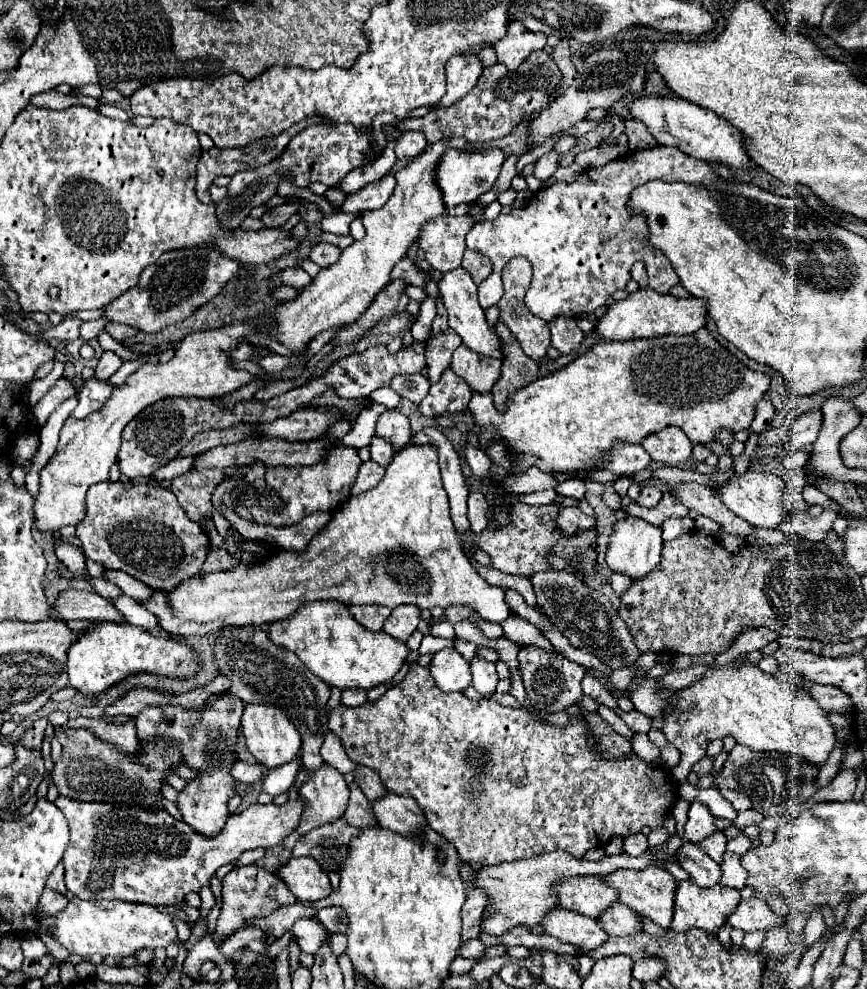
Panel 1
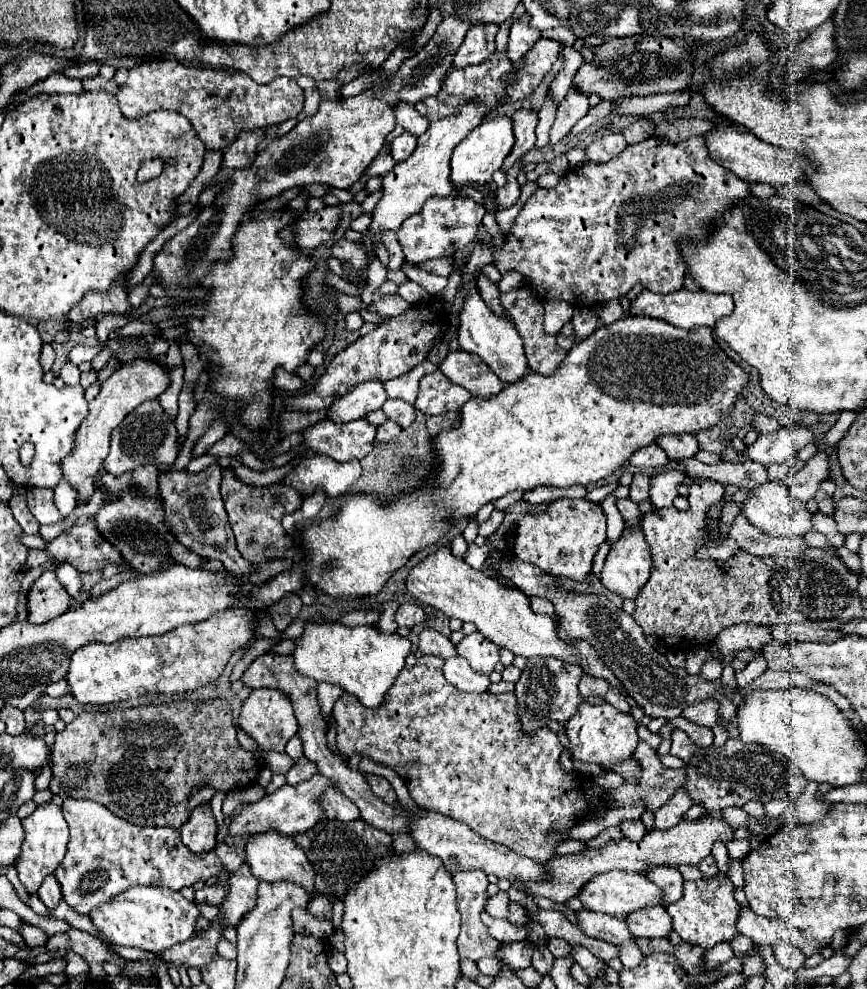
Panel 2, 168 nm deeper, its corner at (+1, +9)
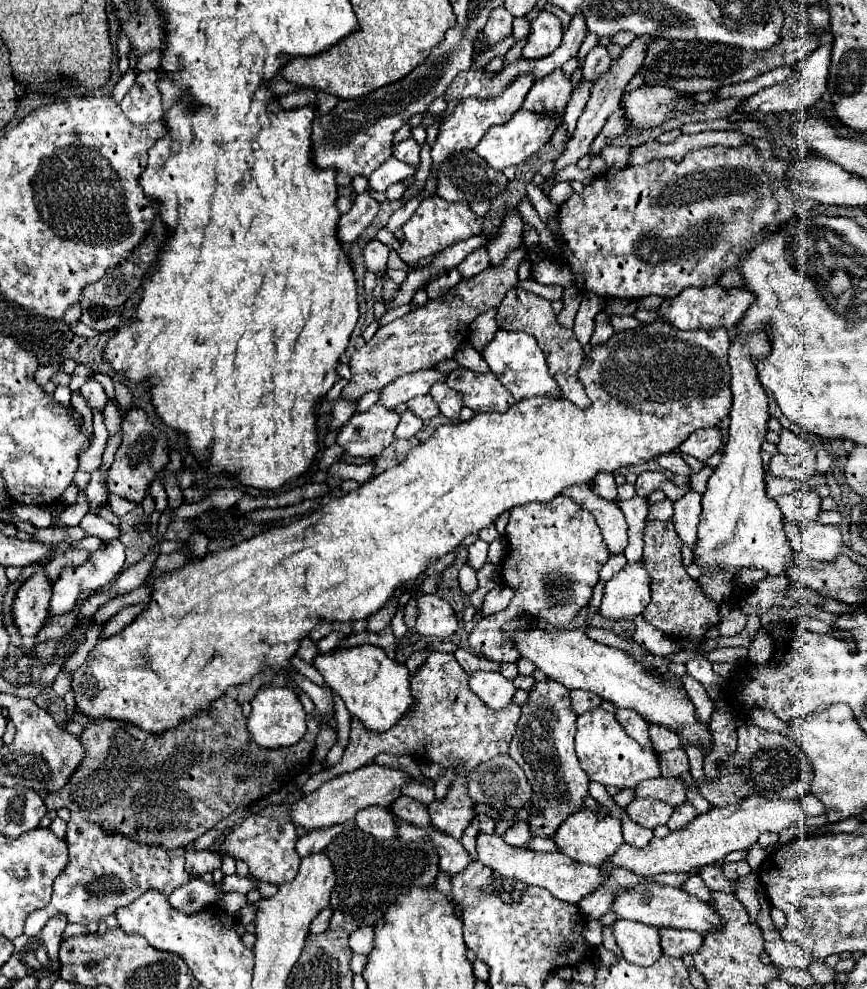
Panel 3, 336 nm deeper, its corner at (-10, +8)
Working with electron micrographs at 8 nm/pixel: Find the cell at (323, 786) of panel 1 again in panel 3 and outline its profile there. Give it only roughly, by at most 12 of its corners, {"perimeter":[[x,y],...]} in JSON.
{"perimeter":[[366,808],[358,828],[378,840],[398,838],[390,808]]}

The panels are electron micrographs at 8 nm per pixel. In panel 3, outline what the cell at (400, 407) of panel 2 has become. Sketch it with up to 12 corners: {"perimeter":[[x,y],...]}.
{"perimeter":[[430,394],[412,398],[408,410],[430,420],[440,414]]}

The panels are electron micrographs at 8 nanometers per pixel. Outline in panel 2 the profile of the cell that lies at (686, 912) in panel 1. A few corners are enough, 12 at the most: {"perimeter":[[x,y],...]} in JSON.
{"perimeter":[[723,873],[685,881],[667,907],[687,943],[737,935],[739,903]]}

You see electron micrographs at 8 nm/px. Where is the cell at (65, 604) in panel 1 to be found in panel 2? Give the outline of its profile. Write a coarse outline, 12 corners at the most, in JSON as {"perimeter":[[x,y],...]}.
{"perimeter":[[55,571],[29,591],[29,621],[45,623],[71,607]]}

